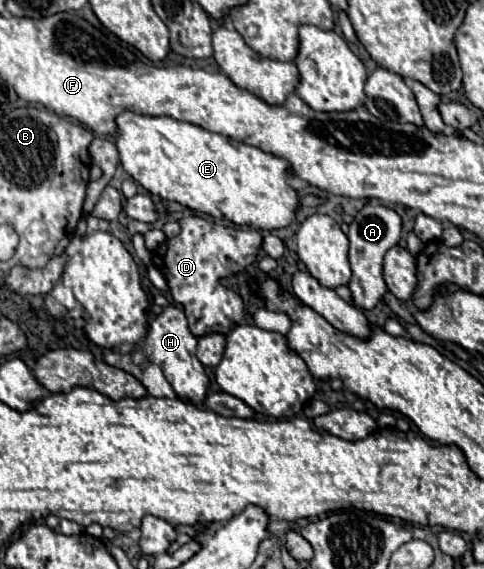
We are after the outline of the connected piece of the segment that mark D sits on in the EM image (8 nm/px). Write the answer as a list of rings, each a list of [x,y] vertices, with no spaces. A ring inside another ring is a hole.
[[[190,215],[183,218],[181,234],[165,240],[165,244],[153,252],[153,264],[163,272],[173,300],[183,306],[189,328],[195,336],[209,332],[227,334],[243,320],[241,298],[233,290],[219,286],[219,280],[227,278],[229,274],[239,274],[249,264],[253,264],[259,254],[261,242],[263,236],[257,230],[217,226],[215,222]]]

